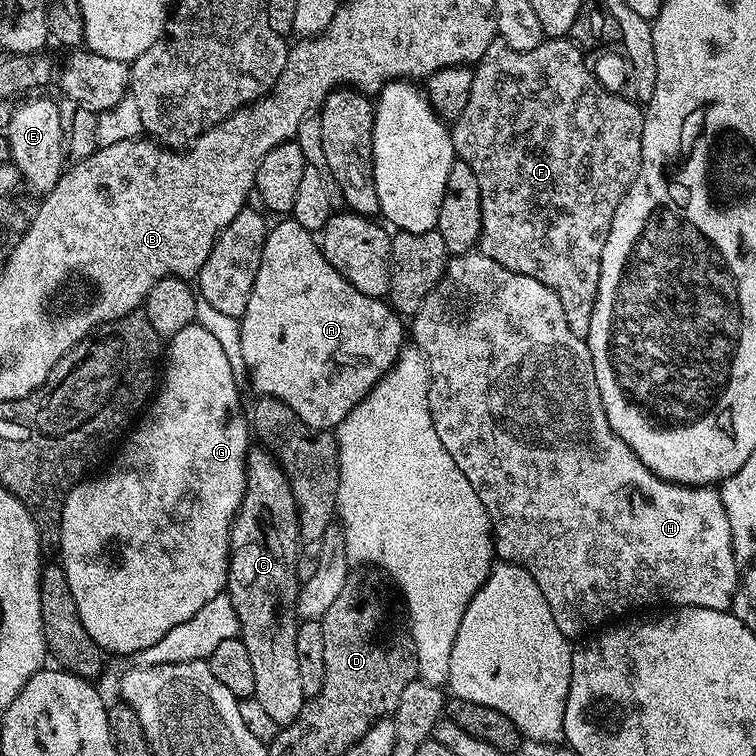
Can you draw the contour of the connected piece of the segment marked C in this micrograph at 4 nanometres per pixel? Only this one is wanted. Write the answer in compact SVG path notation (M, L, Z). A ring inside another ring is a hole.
M256 446L249 451L248 469L246 470L246 490L242 494L242 502L240 508L236 511L236 517L232 523L230 530L230 550L228 551L228 586L226 594L234 602L234 610L238 614L238 622L240 623L240 639L246 646L246 650L250 653L250 663L254 665L254 698L258 702L262 702L264 707L270 714L270 718L274 718L274 722L281 726L287 726L294 722L294 718L298 718L298 714L302 710L306 699L302 690L302 674L298 674L298 650L296 649L296 629L298 627L298 617L296 614L296 595L300 593L302 583L301 577L296 577L296 563L300 560L300 548L302 549L302 541L300 538L300 519L298 518L298 510L294 502L294 494L290 482L286 478L286 474L282 470L280 463L268 453L268 449L263 446Z

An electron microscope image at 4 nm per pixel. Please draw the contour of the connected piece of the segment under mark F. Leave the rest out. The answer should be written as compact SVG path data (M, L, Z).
M546 38L534 50L525 52L514 50L503 42L494 42L474 66L474 86L470 89L470 102L466 102L466 110L462 110L462 114L451 125L450 131L457 157L466 161L470 170L474 170L474 178L478 178L478 190L482 194L479 251L494 258L494 262L506 266L506 270L532 276L538 282L542 282L542 286L554 290L554 294L558 294L558 302L562 302L566 322L570 322L570 331L578 334L578 338L587 340L602 270L602 250L606 247L606 238L614 222L614 210L618 210L618 202L622 202L626 190L630 190L642 162L644 108L635 99L604 89L596 80L589 61L584 61L583 55L585 56L585 53L568 38Z

